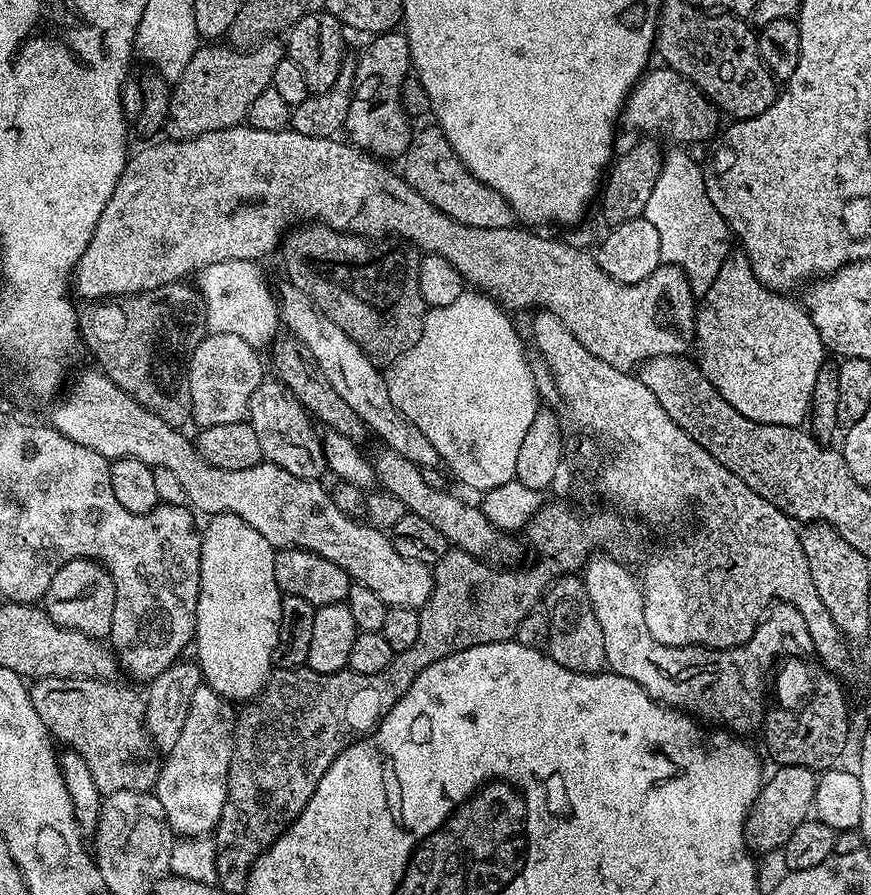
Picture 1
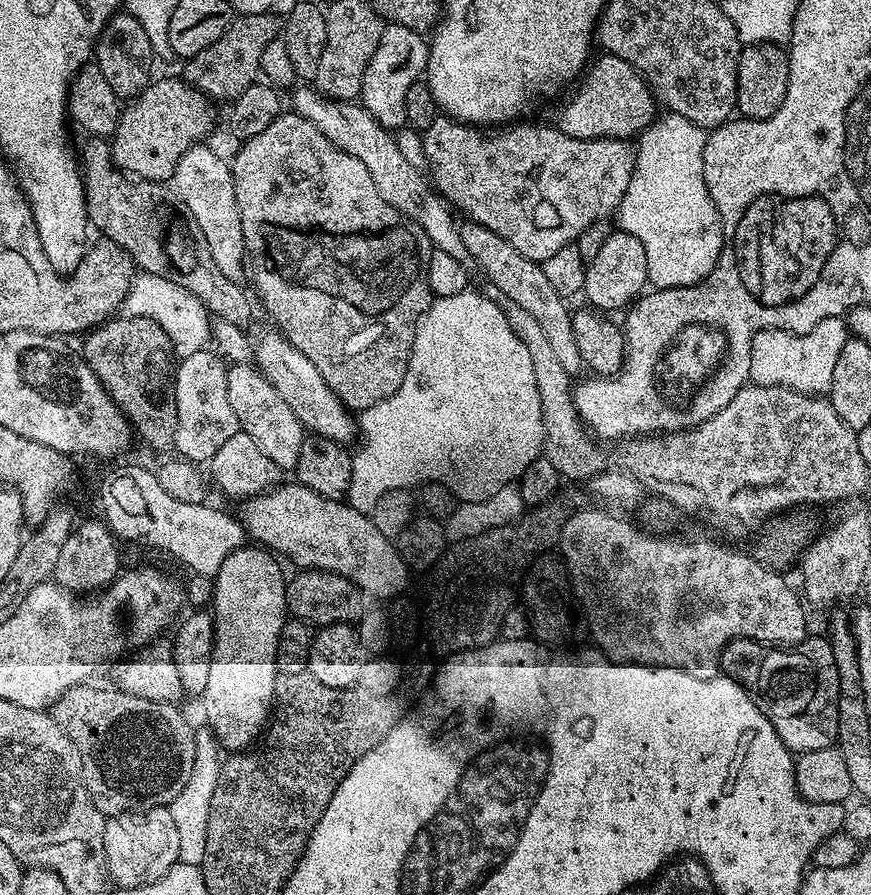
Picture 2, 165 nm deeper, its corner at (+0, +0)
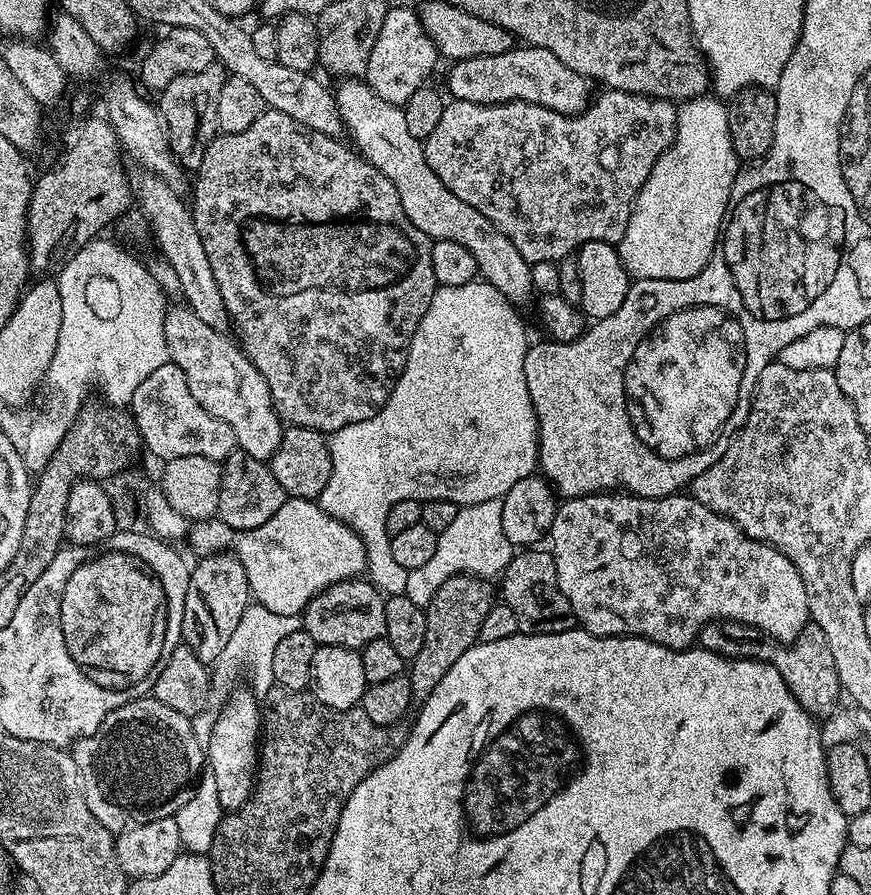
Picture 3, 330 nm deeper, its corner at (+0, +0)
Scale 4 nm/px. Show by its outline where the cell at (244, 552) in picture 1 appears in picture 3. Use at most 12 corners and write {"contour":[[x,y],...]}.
{"contour":[[236,690],[213,719],[206,768],[225,813],[252,797],[262,708]]}

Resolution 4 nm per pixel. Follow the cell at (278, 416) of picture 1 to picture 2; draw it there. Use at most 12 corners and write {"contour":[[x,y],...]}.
{"contour":[[249,363],[232,364],[226,398],[240,431],[282,470],[306,429]]}

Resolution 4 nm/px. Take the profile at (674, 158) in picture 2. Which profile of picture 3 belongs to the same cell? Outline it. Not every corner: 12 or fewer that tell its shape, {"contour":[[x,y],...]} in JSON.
{"contour":[[727,103],[676,109],[618,245],[632,280],[712,260],[741,161]]}

